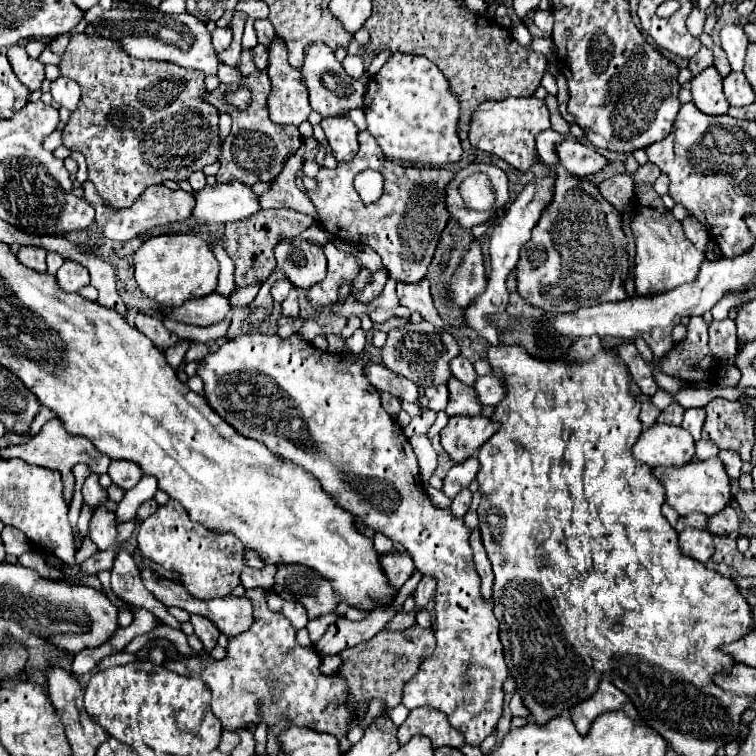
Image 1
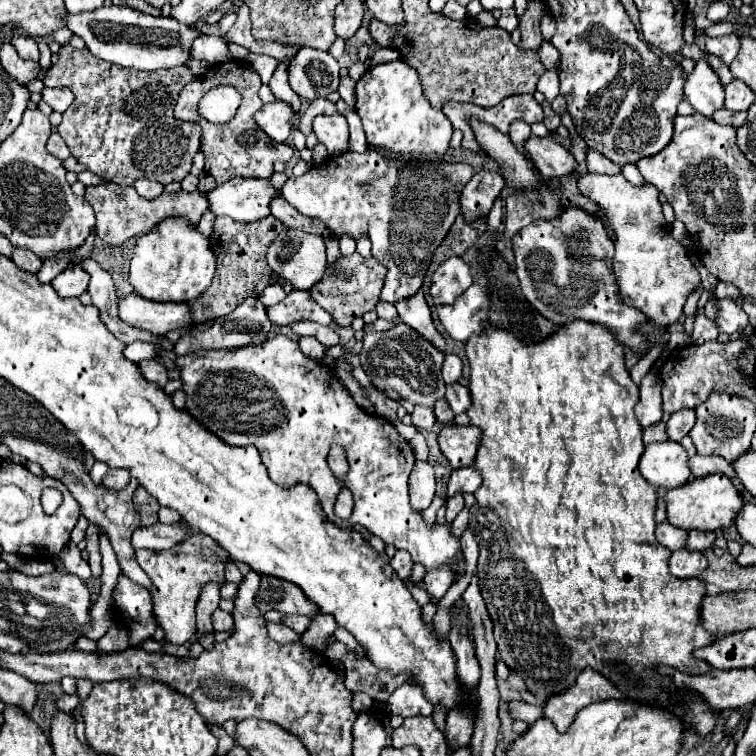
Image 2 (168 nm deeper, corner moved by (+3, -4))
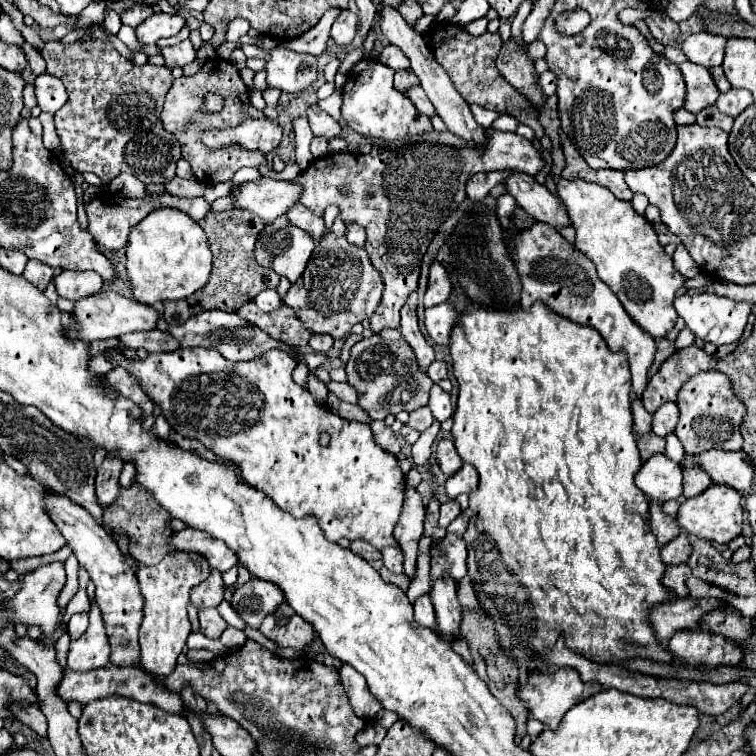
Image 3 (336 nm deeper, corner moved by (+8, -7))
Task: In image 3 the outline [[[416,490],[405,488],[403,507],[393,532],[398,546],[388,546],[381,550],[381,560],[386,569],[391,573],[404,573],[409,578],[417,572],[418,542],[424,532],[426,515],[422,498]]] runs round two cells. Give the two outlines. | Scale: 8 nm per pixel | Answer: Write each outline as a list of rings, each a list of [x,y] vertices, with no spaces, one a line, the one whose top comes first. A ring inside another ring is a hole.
[[[405,488],[405,499],[401,514],[394,526],[393,536],[404,556],[404,574],[409,578],[416,574],[416,560],[419,553],[419,541],[424,532],[425,506],[417,489]]]
[[[388,546],[381,550],[382,563],[384,563],[383,565],[385,565],[386,569],[391,571],[391,573],[404,573],[403,559],[404,556],[399,546]]]

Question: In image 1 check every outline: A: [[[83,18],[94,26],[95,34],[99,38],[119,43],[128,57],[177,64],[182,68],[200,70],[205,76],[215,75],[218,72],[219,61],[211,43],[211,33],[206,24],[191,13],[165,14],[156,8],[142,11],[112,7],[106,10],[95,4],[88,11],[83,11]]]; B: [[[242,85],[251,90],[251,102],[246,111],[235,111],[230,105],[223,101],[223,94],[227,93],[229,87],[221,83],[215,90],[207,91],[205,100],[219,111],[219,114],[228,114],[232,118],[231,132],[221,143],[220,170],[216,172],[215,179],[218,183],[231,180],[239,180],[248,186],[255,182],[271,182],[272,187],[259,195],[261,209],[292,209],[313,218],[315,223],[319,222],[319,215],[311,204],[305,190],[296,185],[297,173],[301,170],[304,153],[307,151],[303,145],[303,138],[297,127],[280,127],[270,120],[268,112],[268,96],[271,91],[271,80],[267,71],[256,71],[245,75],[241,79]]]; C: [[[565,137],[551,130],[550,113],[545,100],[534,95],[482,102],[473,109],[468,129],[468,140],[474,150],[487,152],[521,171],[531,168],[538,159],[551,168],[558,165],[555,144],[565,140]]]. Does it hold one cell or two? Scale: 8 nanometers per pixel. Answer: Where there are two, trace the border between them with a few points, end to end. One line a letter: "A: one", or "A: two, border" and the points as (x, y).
A: one
B: two, border (302, 144), (286, 161), (281, 172), (273, 181)
C: two, border (550, 129), (542, 129), (534, 138), (535, 151), (539, 158)

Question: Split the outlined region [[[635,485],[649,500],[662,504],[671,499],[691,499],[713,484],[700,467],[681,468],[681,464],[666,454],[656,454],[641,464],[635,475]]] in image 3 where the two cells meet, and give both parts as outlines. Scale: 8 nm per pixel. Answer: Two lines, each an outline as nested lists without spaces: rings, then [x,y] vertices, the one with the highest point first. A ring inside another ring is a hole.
[[[656,454],[641,464],[635,475],[635,485],[649,500],[664,501],[683,499],[683,468],[667,457]]]
[[[700,467],[683,468],[683,499],[691,499],[712,486],[710,477]]]

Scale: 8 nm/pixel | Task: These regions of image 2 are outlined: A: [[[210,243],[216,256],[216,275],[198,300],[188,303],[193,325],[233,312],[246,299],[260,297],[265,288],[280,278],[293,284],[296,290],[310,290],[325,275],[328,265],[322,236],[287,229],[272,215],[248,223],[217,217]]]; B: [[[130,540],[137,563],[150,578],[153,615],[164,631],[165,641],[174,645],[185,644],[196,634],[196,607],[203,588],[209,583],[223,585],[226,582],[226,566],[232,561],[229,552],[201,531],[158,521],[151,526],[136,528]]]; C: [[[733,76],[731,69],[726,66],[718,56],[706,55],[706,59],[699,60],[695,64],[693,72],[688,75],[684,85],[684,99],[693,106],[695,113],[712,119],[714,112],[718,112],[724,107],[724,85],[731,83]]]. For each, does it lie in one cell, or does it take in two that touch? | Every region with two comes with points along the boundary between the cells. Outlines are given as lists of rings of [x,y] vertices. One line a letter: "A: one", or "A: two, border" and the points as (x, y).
A: two, border (287, 229), (274, 239), (266, 251), (266, 262), (279, 278)
B: two, border (191, 530), (185, 538), (165, 550), (135, 549)
C: two, border (706, 59), (706, 62), (723, 85)

